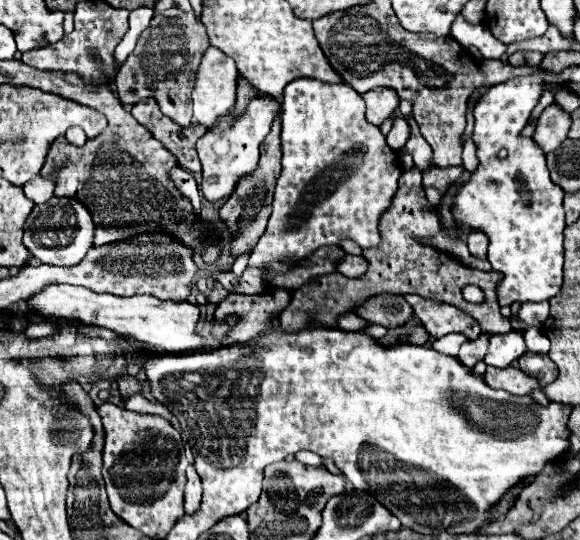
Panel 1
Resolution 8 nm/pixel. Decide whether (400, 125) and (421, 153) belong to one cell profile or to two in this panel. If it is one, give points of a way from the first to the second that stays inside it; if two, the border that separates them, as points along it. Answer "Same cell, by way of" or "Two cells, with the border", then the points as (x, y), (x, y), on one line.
Two cells, with the border (398, 153), (404, 149), (408, 138), (410, 138), (410, 125), (406, 118)

